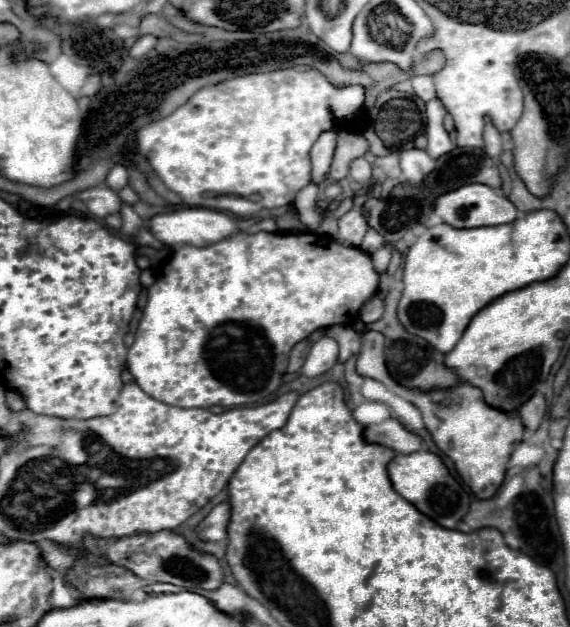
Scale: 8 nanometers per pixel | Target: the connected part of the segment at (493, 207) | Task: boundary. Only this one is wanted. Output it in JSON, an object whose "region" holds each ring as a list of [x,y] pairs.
{"region":[[[480,183],[464,185],[464,187],[458,187],[442,197],[438,197],[436,205],[434,205],[434,213],[440,215],[444,219],[444,223],[458,227],[458,229],[460,227],[502,225],[502,223],[512,223],[514,219],[518,219],[518,209],[514,207],[514,203],[508,197],[498,195],[494,189],[490,189],[488,185],[480,185]]]}

